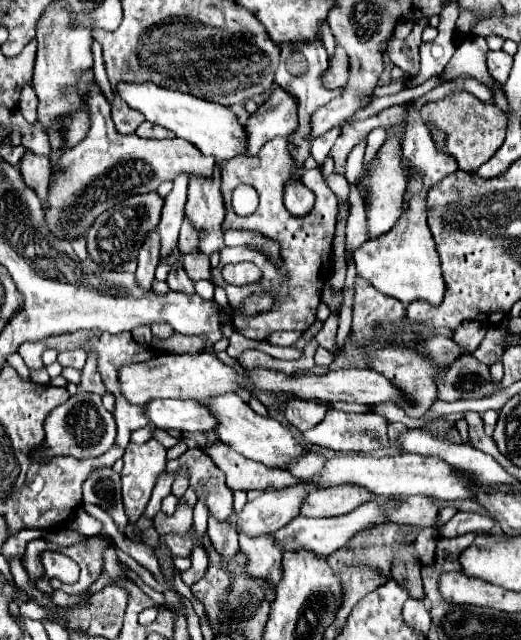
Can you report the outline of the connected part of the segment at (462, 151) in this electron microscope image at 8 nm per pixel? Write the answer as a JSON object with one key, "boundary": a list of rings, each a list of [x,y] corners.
{"boundary":[[[451,93],[441,101],[427,103],[421,109],[421,119],[425,127],[435,127],[445,133],[445,149],[457,159],[461,169],[477,171],[495,153],[495,111],[497,107],[479,101],[471,93]]]}

